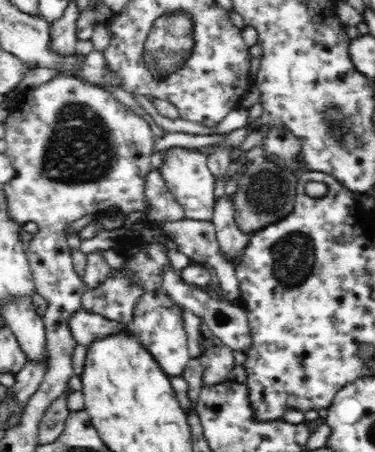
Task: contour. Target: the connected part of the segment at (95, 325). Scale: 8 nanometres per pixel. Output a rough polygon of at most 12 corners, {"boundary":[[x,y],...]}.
{"boundary":[[82,305],[63,318],[76,343],[107,333],[119,322]]}

